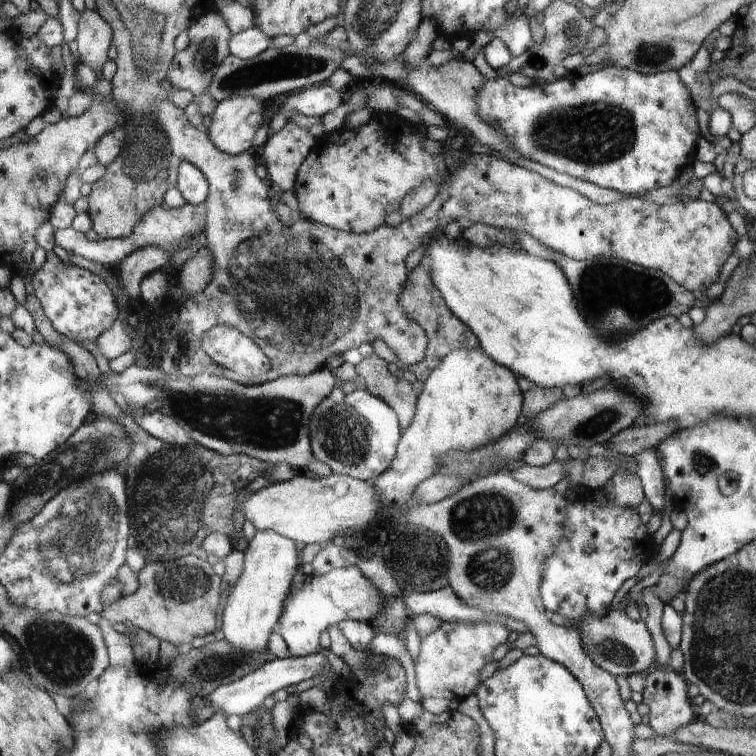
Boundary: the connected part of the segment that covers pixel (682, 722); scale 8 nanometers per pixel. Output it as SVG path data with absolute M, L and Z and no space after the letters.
M655 667L646 676L643 702L650 708L649 726L658 735L672 736L678 729L692 723L694 710L688 702L686 684L680 672Z

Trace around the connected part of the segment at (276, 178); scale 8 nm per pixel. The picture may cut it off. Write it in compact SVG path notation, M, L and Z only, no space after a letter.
M289 120L283 129L269 136L263 144L262 162L266 166L267 179L275 188L281 186L286 191L295 186L295 182L298 180L299 168L303 165L308 154L311 153L316 142L315 137L308 132L309 126L300 126Z

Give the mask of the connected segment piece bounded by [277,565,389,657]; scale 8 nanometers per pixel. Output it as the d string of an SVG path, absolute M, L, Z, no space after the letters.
M356 566L340 567L320 575L312 572L291 590L284 602L277 632L286 641L292 657L304 657L321 650L320 634L330 626L347 619L370 623L388 606L387 598Z

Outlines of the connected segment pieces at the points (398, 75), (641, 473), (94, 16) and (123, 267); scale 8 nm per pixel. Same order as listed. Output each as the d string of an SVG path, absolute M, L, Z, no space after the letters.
M398 54L392 62L386 62L386 64L372 63L371 69L373 80L386 81L389 79L395 81L396 85L405 83L412 86L414 92L418 96L422 96L421 99L428 107L435 112L440 112L448 120L451 129L466 133L471 141L488 146L490 150L498 152L500 156L511 163L516 163L524 158L512 144L512 138L508 138L507 134L498 130L496 126L492 126L492 123L484 122L484 117L479 113L479 92L486 79L472 61L460 60L455 57L446 64L437 67L432 66L428 56L426 56L418 66L412 66L404 60L402 54Z
M656 448L647 449L633 457L637 463L636 477L641 480L641 488L646 500L656 513L662 514L665 505L665 477L662 464L656 456Z
M96 11L81 12L78 24L78 36L75 39L80 60L93 71L101 70L108 59L108 50L112 43L111 27Z
M155 245L138 248L118 265L118 272L122 278L119 281L122 288L131 298L141 298L142 280L151 273L165 267L170 261L170 253Z

